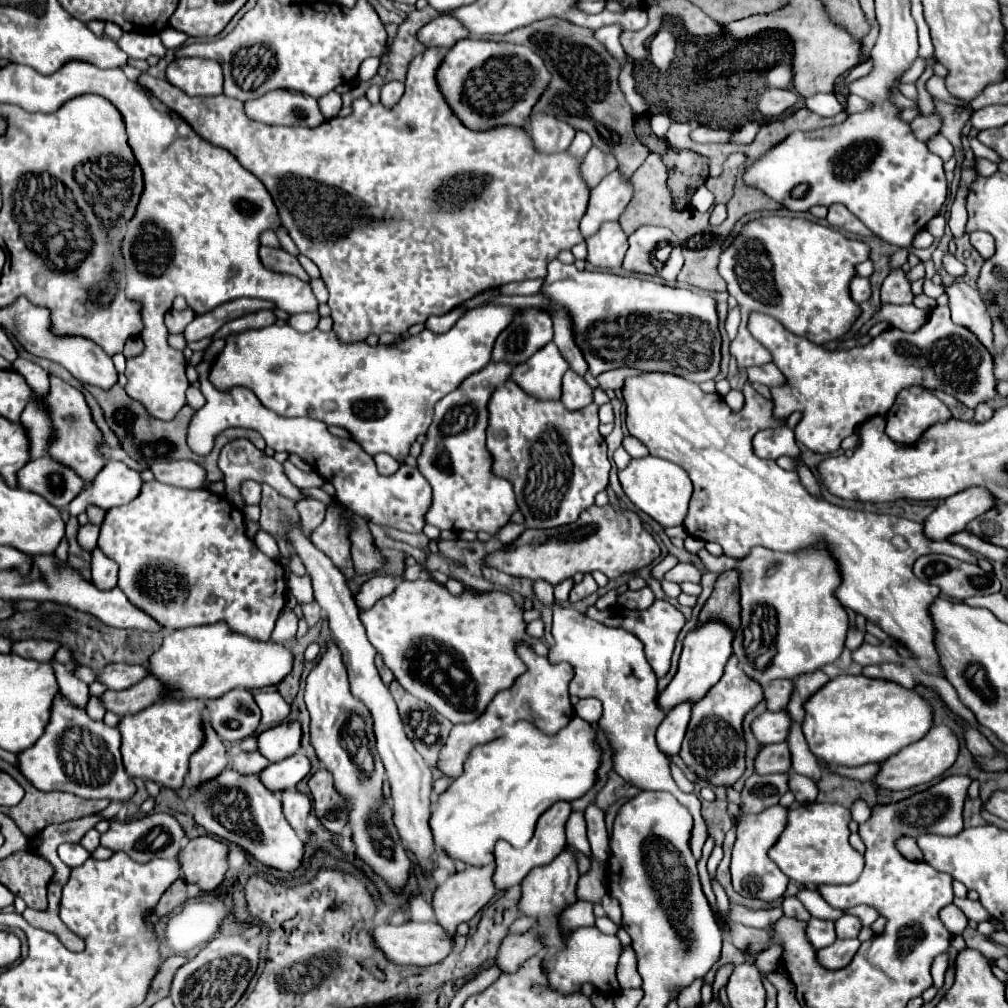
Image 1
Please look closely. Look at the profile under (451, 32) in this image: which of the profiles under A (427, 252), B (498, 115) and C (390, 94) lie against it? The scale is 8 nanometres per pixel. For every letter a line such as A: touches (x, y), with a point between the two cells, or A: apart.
A: touches (436, 47)
B: touches (456, 42)
C: apart

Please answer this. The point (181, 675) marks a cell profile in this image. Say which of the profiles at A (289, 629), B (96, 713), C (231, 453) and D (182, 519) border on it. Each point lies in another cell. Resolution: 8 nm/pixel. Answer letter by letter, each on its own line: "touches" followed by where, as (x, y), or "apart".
A: touches (277, 642)
B: apart
C: apart
D: touches (228, 628)

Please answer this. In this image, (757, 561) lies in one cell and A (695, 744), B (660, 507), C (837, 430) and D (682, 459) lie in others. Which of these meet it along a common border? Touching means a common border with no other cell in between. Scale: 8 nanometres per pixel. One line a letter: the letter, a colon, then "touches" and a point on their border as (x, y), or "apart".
A: touches (745, 672)
B: apart
C: apart
D: touches (799, 550)

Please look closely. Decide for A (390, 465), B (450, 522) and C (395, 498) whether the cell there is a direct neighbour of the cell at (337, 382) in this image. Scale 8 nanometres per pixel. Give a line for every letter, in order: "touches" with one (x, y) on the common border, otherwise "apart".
A: touches (388, 454)
B: touches (450, 392)
C: touches (260, 401)

